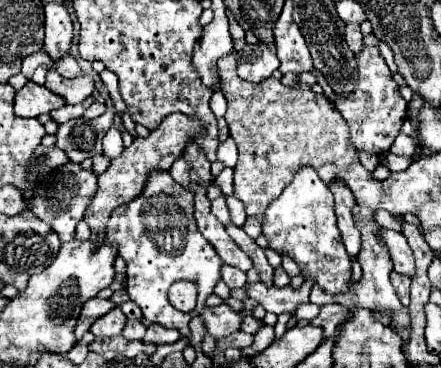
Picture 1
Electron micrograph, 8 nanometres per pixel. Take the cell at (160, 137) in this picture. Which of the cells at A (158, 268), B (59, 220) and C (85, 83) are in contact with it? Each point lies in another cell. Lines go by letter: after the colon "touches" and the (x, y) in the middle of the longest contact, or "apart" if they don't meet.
A: touches (130, 201)
B: touches (91, 198)
C: apart

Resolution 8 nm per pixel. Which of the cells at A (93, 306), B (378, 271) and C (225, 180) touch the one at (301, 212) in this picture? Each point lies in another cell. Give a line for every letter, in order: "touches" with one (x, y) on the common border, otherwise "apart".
A: apart
B: touches (333, 294)
C: apart

